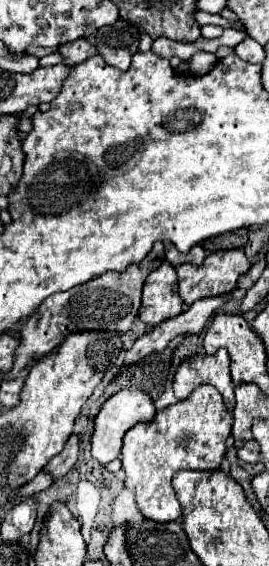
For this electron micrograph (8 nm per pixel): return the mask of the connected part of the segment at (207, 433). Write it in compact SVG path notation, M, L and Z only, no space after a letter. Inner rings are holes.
M200 384L188 398L166 406L156 412L150 422L140 422L132 426L124 436L122 446L122 468L126 472L126 488L136 496L138 510L142 516L156 520L156 522L172 522L182 516L180 504L176 500L174 488L170 484L172 476L178 470L214 470L220 466L222 456L226 452L226 438L230 436L232 428L232 414L226 410L222 396L210 384Z

